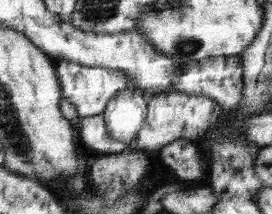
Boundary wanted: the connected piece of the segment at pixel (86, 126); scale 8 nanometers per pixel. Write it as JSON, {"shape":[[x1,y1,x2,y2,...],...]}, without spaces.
{"shape":[[103,115,82,118,80,137,85,146,91,148,94,155,109,155,128,149,126,143,113,138]]}

